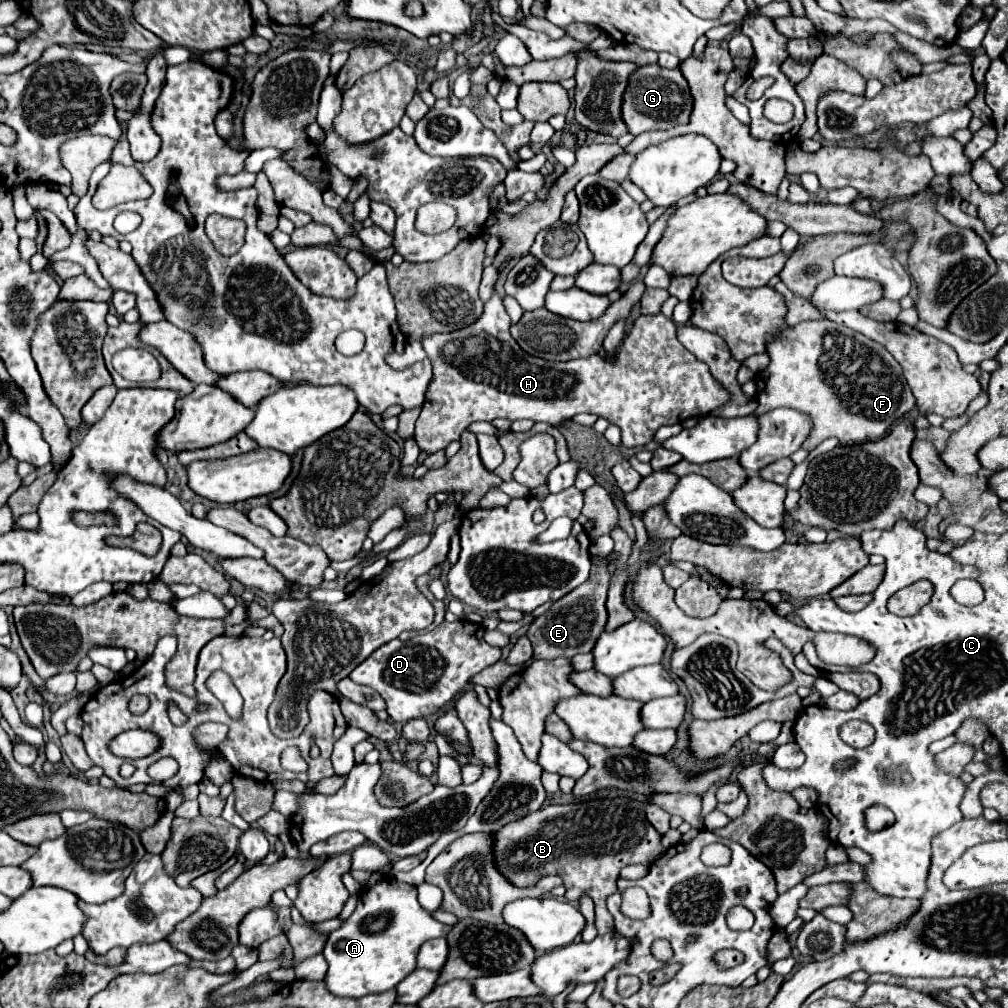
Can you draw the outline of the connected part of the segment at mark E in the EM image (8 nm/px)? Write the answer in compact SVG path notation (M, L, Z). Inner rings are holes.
M608 561L602 567L592 567L590 579L558 599L550 611L540 615L528 627L528 639L534 647L534 659L556 659L556 657L574 657L578 653L590 653L596 639L606 627L606 595L608 595Z

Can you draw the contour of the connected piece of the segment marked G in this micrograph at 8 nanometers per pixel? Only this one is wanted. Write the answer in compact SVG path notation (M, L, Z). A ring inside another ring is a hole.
M654 63L654 65L642 65L630 75L628 87L624 91L622 117L632 135L686 125L690 119L690 111L692 111L692 95L686 79L678 69L666 69Z

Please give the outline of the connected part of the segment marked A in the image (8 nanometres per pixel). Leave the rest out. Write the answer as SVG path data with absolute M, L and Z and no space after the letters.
M384 879L376 883L368 893L362 893L356 911L344 921L340 929L328 935L326 947L322 951L328 963L324 983L328 985L328 991L340 997L364 997L396 987L396 1003L416 1005L432 991L438 977L438 971L414 971L416 953L424 941L444 937L448 931L450 925L434 921L430 913L418 903L414 885Z

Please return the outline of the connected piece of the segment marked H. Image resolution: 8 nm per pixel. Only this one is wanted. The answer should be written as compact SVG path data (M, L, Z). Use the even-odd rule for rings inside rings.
M494 293L476 323L452 333L436 333L422 339L422 347L434 367L434 377L428 387L426 403L416 421L414 433L414 439L422 453L436 453L440 449L446 449L452 441L458 441L464 429L474 421L532 419L560 425L578 413L596 413L598 417L608 419L612 425L618 425L622 431L624 447L646 447L654 441L654 435L662 425L680 423L680 413L682 421L688 417L702 417L728 399L728 393L714 381L708 367L698 361L688 349L684 349L676 339L676 325L664 313L640 315L634 321L630 333L616 349L614 365L606 363L600 355L566 363L552 363L532 357L520 349L508 329L510 317L502 305L502 299L498 297L498 293Z

